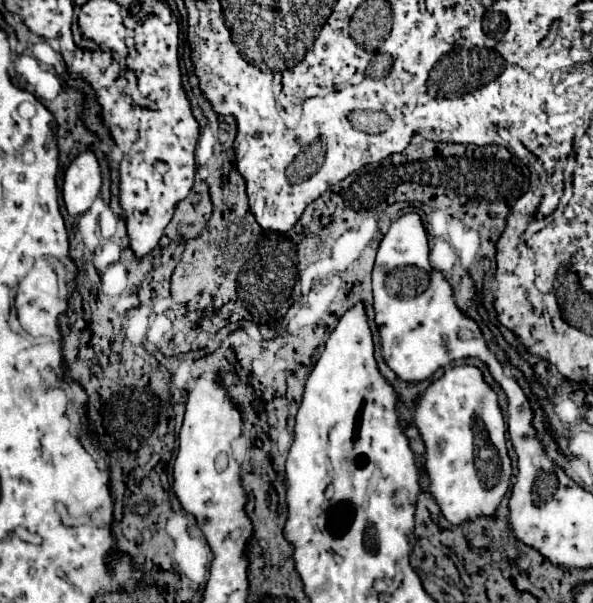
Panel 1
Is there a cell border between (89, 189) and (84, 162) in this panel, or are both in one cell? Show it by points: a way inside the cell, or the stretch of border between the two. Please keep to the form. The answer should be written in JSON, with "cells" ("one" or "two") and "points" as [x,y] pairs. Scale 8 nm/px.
{"cells":"one","points":[[86,176]]}

